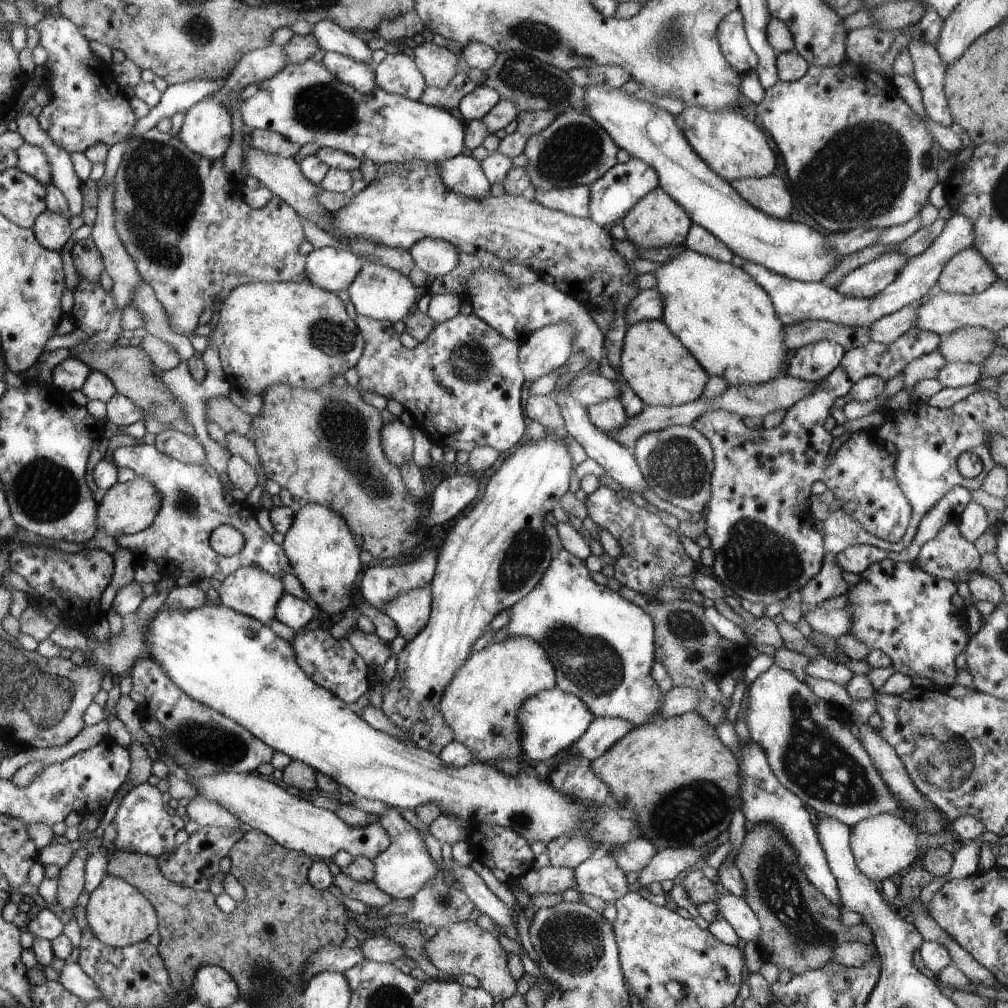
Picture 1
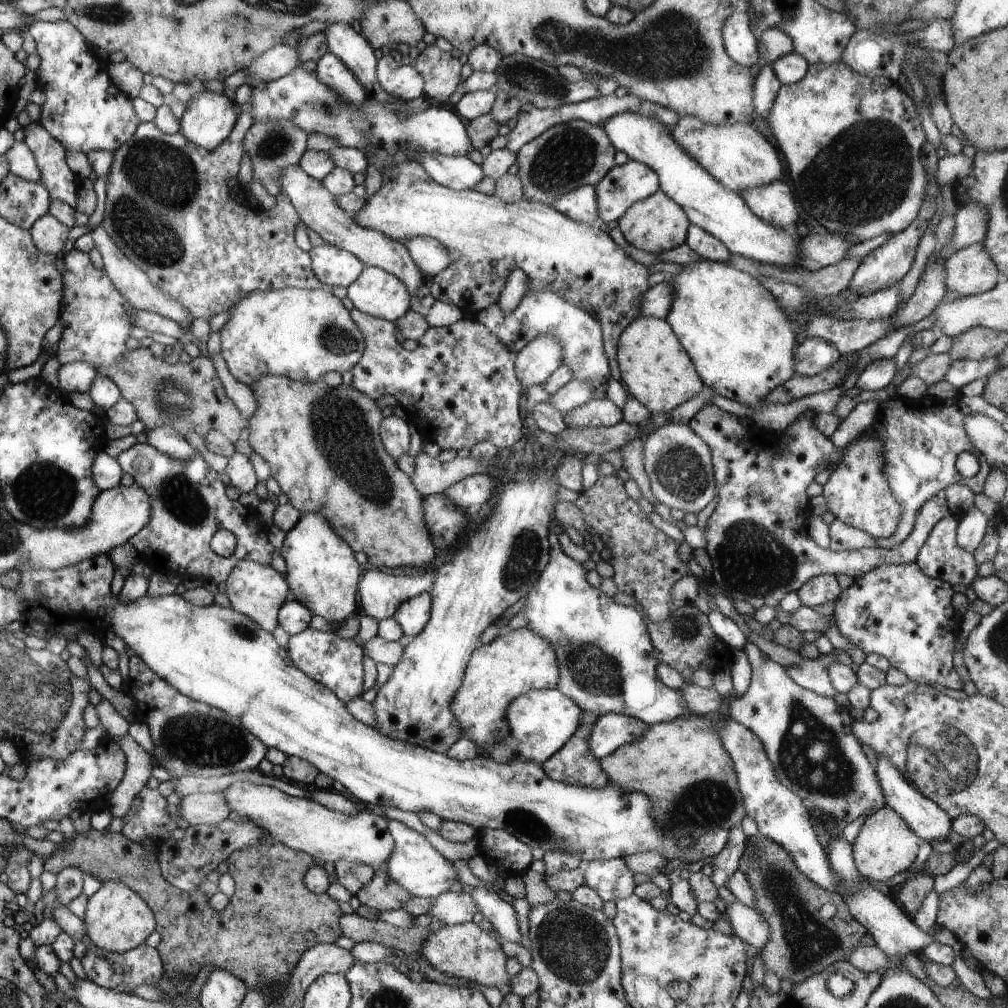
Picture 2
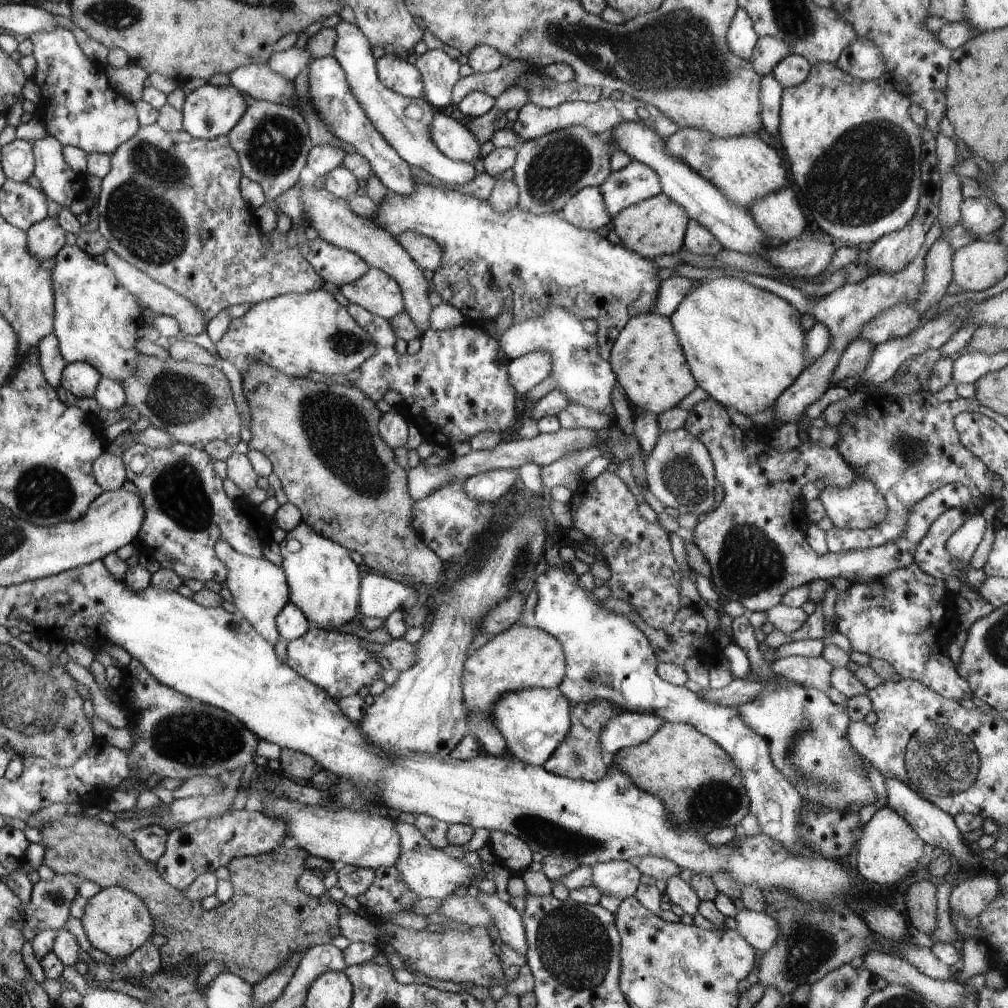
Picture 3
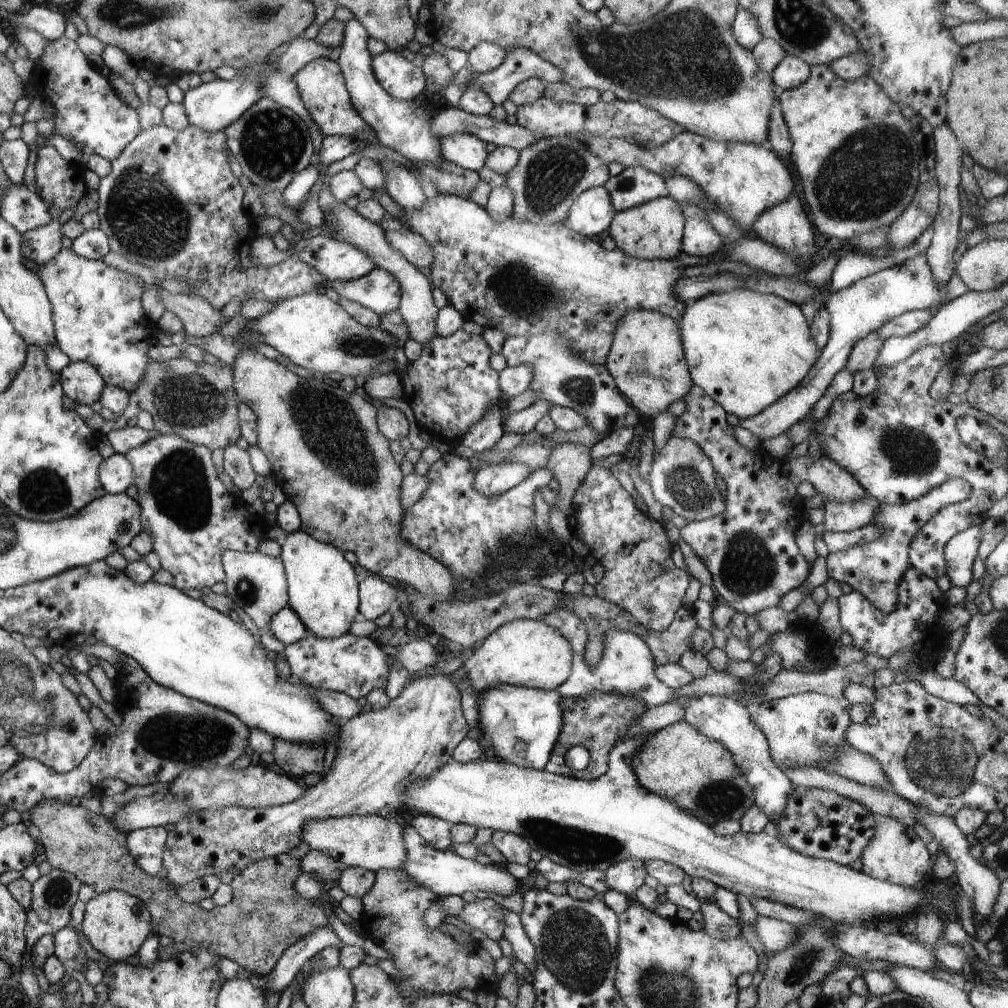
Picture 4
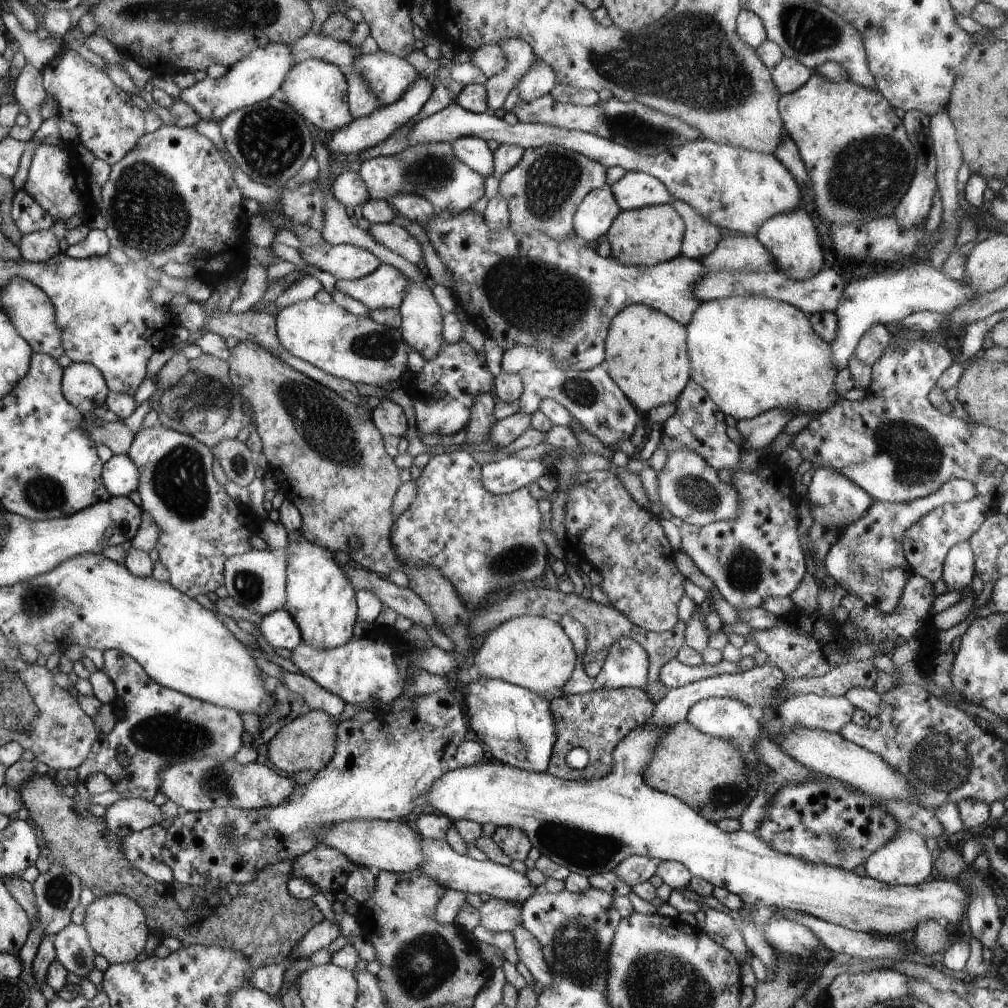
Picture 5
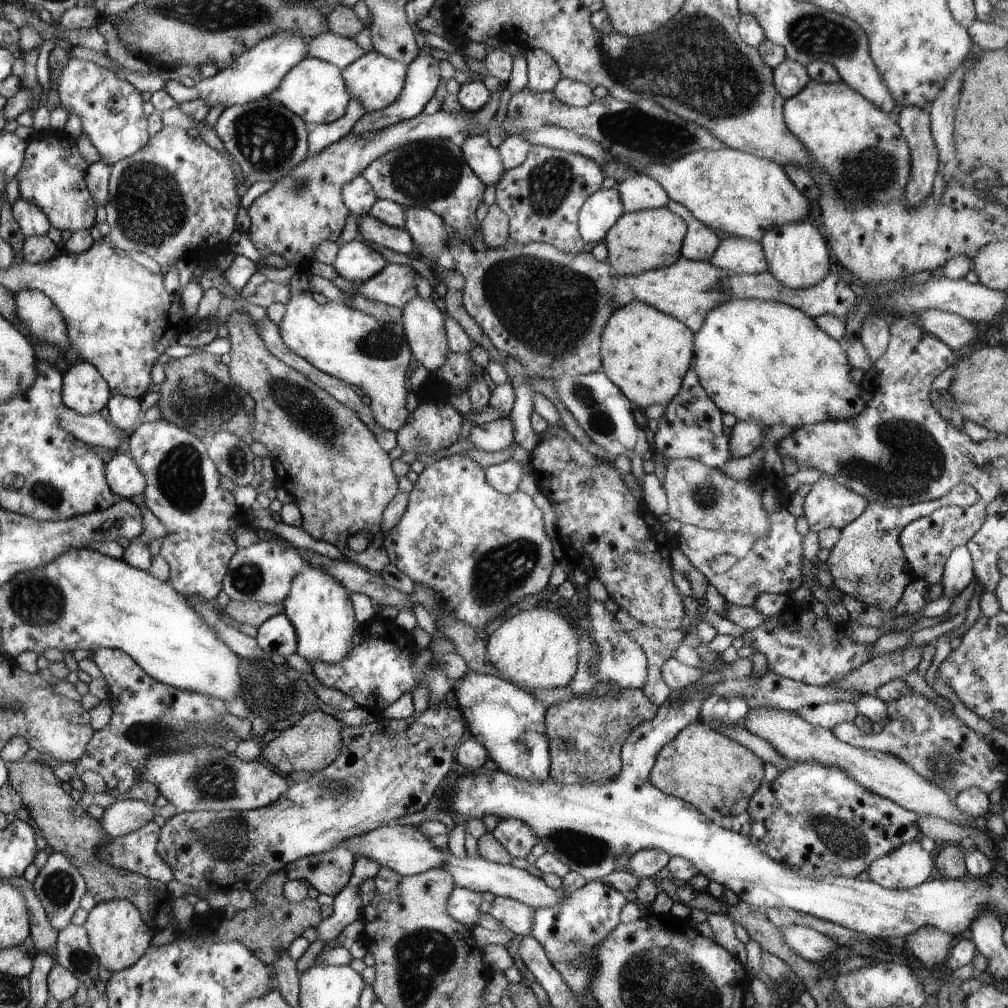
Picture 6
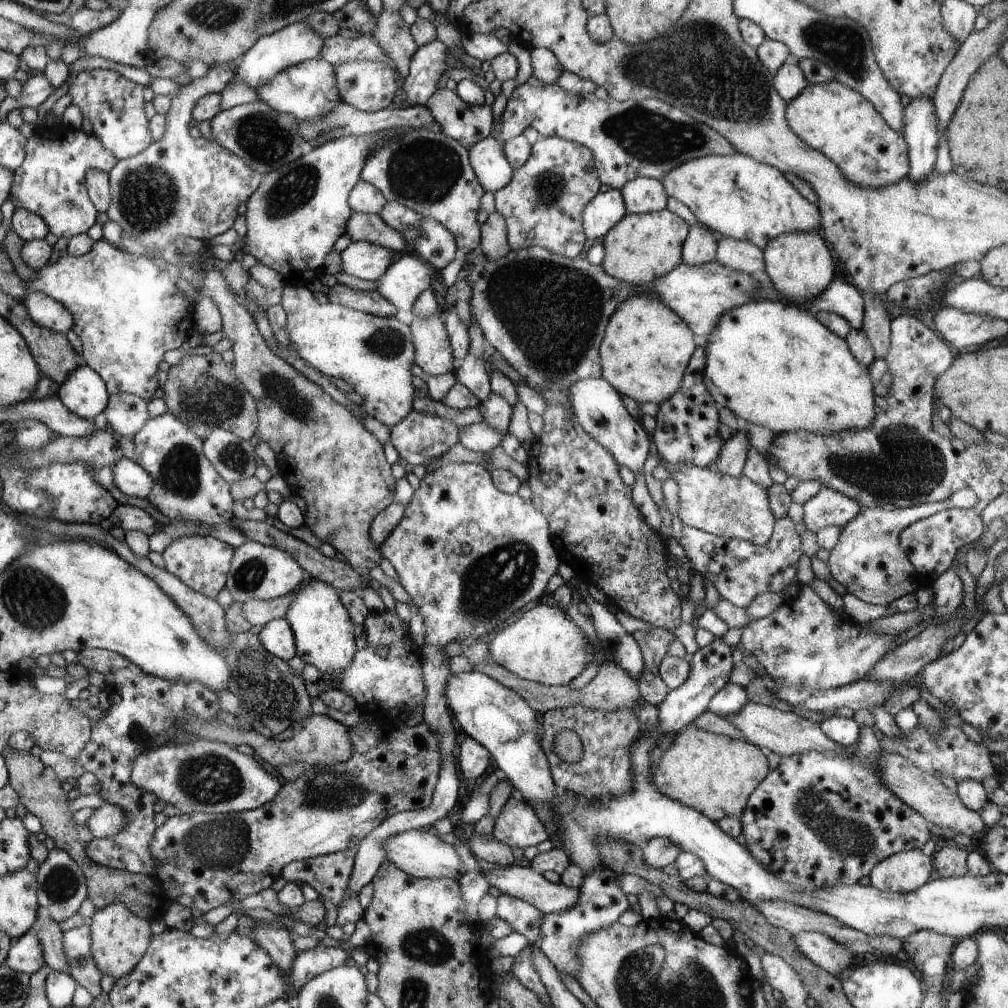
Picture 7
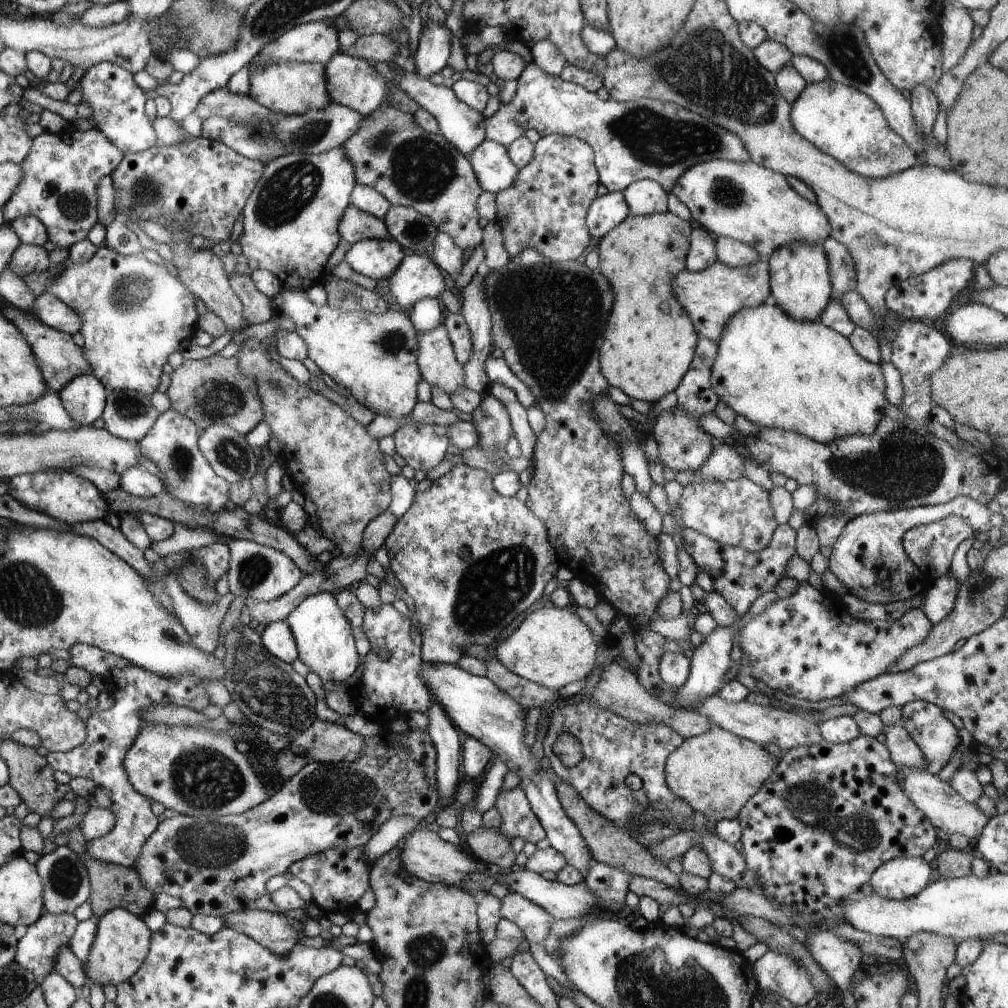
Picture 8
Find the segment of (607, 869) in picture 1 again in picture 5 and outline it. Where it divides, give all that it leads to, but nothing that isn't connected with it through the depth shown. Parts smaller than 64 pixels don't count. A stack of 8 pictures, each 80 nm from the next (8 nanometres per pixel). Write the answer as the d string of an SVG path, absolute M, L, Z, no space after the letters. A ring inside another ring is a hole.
M630 856L623 862L620 862L612 872L614 876L628 884L630 888L648 881L656 875L656 868L660 866L658 858L648 858L648 856Z

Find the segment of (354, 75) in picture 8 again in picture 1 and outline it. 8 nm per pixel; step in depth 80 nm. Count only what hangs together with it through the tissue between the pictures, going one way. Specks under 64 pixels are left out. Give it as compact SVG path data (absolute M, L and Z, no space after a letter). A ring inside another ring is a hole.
M392 51L378 64L377 86L390 94L420 101L427 84L416 63L406 54Z

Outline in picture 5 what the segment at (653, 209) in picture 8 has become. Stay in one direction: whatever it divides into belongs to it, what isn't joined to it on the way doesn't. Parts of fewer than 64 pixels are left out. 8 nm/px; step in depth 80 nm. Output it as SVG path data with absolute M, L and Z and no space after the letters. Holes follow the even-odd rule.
M627 172L618 182L610 184L610 190L621 211L672 202L664 182L644 172Z

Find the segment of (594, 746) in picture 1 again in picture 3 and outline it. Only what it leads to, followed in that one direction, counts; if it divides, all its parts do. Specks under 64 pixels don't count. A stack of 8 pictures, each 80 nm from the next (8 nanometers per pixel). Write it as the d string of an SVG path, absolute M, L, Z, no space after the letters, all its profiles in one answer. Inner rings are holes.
M621 712L603 726L602 750L608 756L624 747L639 745L648 740L664 723L664 719L652 713Z

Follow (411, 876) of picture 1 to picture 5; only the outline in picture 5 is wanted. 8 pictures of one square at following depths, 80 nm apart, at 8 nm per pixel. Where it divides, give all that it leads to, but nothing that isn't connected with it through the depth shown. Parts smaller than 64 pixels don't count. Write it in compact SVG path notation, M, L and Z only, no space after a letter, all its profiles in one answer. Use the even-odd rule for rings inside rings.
M421 839L420 846L426 859L420 866L420 872L424 872L429 879L435 879L440 886L444 886L445 891L456 890L467 895L486 893L488 896L522 905L522 902L526 902L526 898L530 898L538 890L538 887L528 880L526 874L490 860L473 860L470 856L460 855L445 841Z

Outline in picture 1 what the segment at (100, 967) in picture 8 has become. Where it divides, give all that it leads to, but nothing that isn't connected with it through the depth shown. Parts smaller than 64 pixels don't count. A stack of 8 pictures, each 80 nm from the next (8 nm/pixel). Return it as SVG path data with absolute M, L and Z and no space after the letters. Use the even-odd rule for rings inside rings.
M105 875L91 892L85 911L88 927L109 947L122 948L142 942L159 928L158 912L152 902L130 883L110 875Z

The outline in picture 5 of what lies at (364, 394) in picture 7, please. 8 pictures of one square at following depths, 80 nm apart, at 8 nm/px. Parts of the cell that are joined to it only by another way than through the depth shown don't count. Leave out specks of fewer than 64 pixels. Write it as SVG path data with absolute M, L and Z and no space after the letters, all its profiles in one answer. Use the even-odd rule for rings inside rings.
M314 298L301 300L278 311L276 336L286 352L319 370L354 385L376 384L382 390L403 387L408 374L408 346L400 330L392 330L372 318L351 314L339 304L320 304ZM383 398L379 407L372 410L376 427L383 432L384 436L398 436L398 438L406 436L409 430L408 420L401 407L402 404Z

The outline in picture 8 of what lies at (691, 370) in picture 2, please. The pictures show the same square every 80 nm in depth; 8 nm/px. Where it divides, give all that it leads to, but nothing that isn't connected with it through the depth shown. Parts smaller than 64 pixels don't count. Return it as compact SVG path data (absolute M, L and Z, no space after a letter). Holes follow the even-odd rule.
M670 211L664 214L656 213L646 216L630 214L628 218L625 218L618 226L608 231L600 239L600 242L598 242L597 251L600 257L600 267L596 270L602 273L602 276L609 282L612 294L614 295L614 302L612 303L607 329L605 330L604 342L601 344L601 349L599 350L601 371L610 386L620 388L626 396L641 401L643 406L646 406L648 403L657 403L666 396L668 392L676 390L682 377L686 374L688 367L691 365L695 346L700 338L693 320L688 316L688 313L684 310L680 302L678 302L675 292L673 291L673 279L679 272L685 269L693 227L693 222L682 220L679 216L673 215Z

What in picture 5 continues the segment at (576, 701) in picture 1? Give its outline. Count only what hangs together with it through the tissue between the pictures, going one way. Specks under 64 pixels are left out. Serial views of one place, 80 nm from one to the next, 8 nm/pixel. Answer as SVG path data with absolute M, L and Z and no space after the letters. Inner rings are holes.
M474 675L464 706L469 706L473 736L488 746L493 760L531 772L546 772L556 743L556 718L550 700L538 692L494 678Z

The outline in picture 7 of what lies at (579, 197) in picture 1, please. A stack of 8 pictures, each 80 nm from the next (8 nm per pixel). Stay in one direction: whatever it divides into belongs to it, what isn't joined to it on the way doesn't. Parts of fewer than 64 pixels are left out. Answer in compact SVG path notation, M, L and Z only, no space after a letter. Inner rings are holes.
M620 189L599 192L583 210L585 235L592 240L603 239L608 231L627 213Z

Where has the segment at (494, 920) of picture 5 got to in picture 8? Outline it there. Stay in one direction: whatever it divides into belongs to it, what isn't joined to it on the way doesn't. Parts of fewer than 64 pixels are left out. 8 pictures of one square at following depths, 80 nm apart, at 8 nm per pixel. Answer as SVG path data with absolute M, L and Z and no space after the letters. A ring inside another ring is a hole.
M515 892L508 894L501 903L501 916L517 924L526 935L525 940L529 943L544 942L555 920L552 915L535 902Z

